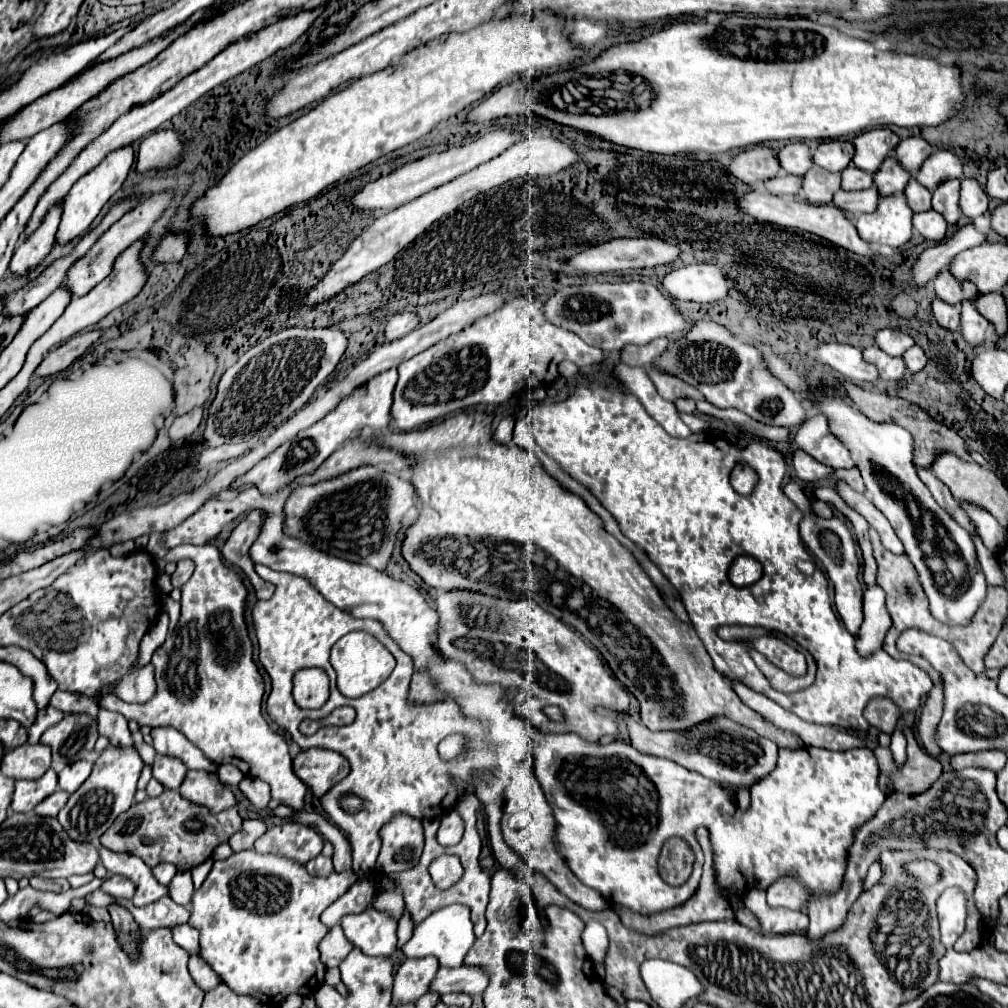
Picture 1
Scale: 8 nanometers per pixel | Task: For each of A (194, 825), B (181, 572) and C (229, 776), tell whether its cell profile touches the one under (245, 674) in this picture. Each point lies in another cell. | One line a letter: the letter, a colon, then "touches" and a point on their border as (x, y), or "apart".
A: apart
B: touches (193, 570)
C: touches (234, 765)

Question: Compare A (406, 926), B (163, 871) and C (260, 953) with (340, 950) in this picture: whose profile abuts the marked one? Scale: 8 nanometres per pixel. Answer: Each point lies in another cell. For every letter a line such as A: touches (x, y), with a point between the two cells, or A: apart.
A: apart
B: apart
C: touches (319, 950)

